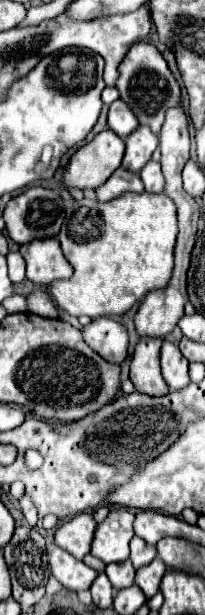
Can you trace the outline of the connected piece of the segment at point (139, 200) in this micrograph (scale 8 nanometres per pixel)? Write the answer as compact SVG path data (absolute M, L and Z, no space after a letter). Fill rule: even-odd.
M122 194L112 202L80 200L68 210L58 234L66 260L74 266L70 280L48 286L54 304L72 316L122 316L148 292L168 286L174 268L176 206L164 194Z

